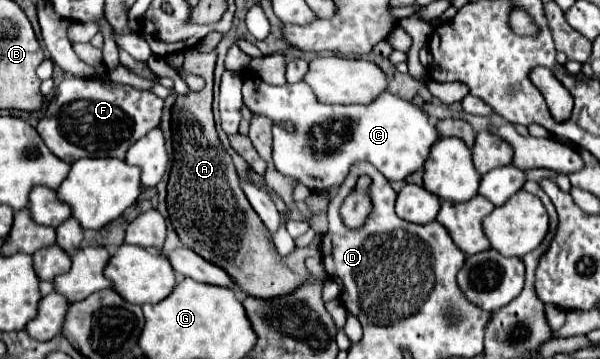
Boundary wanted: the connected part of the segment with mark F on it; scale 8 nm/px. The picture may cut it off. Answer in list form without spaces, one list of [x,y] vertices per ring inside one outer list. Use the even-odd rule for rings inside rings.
[[[66,77],[52,101],[44,119],[38,123],[38,133],[46,147],[56,153],[74,153],[84,157],[118,157],[124,159],[132,143],[160,125],[164,99],[152,91],[134,89],[122,83],[102,83],[100,79]]]

